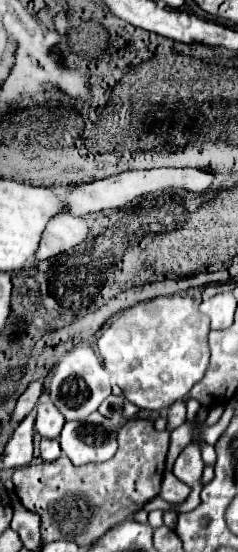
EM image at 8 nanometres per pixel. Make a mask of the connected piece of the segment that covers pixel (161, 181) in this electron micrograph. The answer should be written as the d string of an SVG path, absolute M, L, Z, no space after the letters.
M154 168L154 170L136 170L136 172L122 172L116 176L108 176L102 180L94 180L82 186L74 186L70 188L64 196L66 196L66 212L74 214L74 216L82 216L82 214L92 214L92 212L100 212L100 210L110 210L110 208L122 208L128 206L132 200L136 200L138 196L146 196L146 194L154 194L154 192L162 192L162 190L192 190L192 192L204 192L212 188L212 176L204 170L196 170L196 168Z

